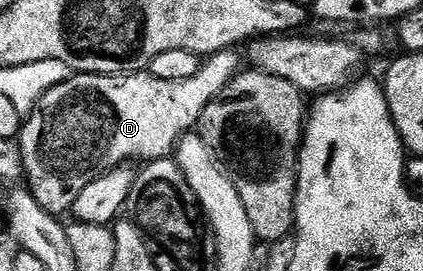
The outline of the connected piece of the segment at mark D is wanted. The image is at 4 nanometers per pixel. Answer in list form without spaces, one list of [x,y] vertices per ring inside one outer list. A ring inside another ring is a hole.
[[[236,50],[215,52],[201,63],[190,78],[167,80],[154,78],[147,71],[123,76],[107,76],[93,72],[69,75],[66,82],[46,90],[35,110],[21,123],[18,137],[20,161],[24,163],[23,179],[38,203],[53,214],[64,214],[73,202],[102,174],[127,165],[128,160],[151,162],[171,157],[180,139],[199,125],[200,115],[213,98],[241,71]]]

